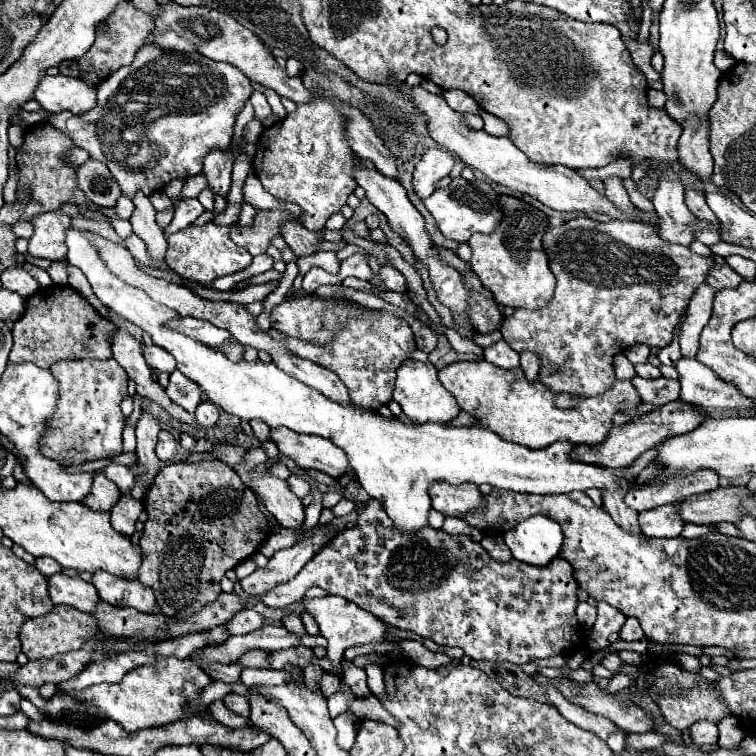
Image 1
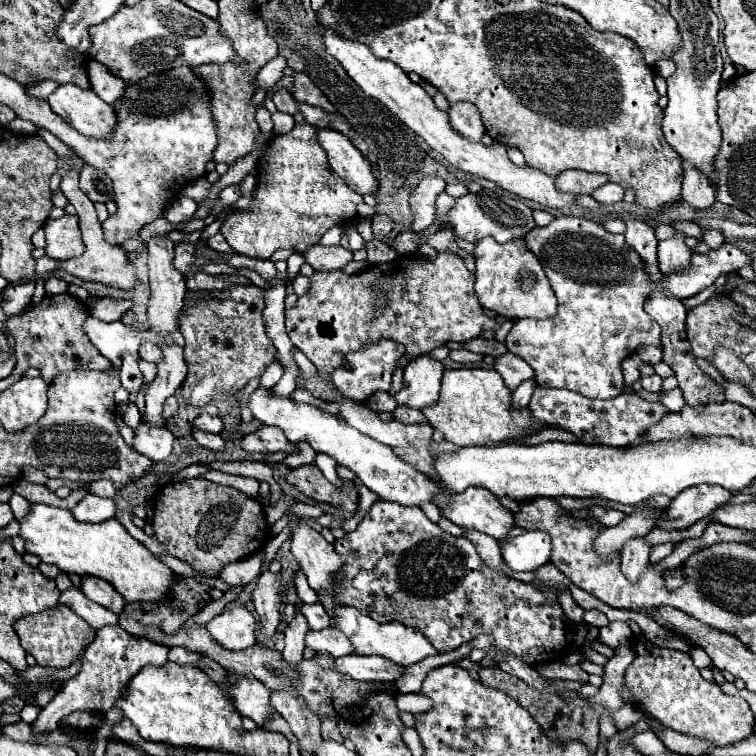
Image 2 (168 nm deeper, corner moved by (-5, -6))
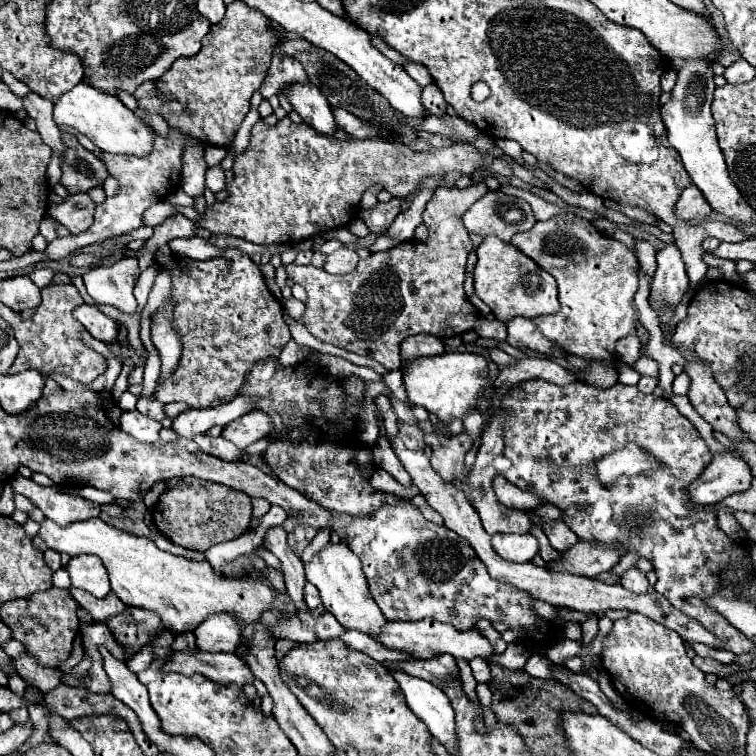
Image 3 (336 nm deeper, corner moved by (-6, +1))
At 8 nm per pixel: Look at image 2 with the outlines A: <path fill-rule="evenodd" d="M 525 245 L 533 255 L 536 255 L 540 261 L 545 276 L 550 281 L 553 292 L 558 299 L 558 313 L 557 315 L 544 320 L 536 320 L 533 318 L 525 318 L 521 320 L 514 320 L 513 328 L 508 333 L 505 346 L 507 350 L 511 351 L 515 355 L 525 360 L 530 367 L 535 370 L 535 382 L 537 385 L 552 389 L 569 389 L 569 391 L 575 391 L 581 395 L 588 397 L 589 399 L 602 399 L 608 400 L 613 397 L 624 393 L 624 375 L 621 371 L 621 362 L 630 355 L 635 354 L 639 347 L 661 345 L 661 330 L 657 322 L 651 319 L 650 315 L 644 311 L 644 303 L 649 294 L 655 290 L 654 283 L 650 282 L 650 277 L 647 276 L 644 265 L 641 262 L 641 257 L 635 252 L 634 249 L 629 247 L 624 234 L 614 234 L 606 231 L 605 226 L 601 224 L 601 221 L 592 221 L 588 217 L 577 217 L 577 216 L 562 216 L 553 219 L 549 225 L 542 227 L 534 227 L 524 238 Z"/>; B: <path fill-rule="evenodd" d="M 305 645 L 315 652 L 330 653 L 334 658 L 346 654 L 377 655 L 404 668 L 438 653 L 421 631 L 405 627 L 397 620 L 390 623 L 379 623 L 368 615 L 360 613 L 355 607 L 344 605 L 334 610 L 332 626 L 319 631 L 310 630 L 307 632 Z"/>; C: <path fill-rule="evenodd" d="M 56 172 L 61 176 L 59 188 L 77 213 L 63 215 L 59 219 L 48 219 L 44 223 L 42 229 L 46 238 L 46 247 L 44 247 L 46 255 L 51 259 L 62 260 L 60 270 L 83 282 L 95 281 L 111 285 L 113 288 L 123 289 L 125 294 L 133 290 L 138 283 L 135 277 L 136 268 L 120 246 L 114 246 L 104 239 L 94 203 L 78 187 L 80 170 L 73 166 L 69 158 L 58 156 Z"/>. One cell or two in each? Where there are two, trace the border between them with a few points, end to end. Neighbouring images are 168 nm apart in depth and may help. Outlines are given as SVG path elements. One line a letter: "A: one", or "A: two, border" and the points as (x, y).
A: one
B: two, border (331, 626), (336, 627), (349, 640), (354, 653)
C: two, border (76, 214), (85, 249), (78, 256), (66, 258), (63, 261)

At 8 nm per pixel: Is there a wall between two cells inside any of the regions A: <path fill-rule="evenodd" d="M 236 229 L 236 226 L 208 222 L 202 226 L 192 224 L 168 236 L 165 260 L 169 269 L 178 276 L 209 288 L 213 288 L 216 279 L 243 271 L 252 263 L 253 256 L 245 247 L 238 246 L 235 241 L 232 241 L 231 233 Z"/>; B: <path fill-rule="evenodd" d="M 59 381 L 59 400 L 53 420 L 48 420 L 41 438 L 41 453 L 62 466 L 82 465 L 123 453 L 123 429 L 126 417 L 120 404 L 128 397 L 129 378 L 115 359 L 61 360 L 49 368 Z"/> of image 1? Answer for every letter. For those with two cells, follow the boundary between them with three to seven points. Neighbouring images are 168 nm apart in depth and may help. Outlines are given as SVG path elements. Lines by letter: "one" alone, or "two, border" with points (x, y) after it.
A: one
B: one

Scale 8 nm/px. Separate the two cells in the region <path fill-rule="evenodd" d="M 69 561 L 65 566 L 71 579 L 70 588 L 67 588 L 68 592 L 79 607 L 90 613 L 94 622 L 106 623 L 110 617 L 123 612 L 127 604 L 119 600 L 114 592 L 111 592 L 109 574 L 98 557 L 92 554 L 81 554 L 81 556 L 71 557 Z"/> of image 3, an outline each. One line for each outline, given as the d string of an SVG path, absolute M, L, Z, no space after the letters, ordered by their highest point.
M81 554L71 557L65 569L71 579L71 585L88 594L103 598L111 592L109 574L98 557L92 554Z
M72 585L67 589L79 607L90 613L94 622L106 623L110 617L120 614L127 606L125 602L118 599L118 596L114 595L114 592L110 592L108 596L98 599L88 594L88 592L74 588Z

